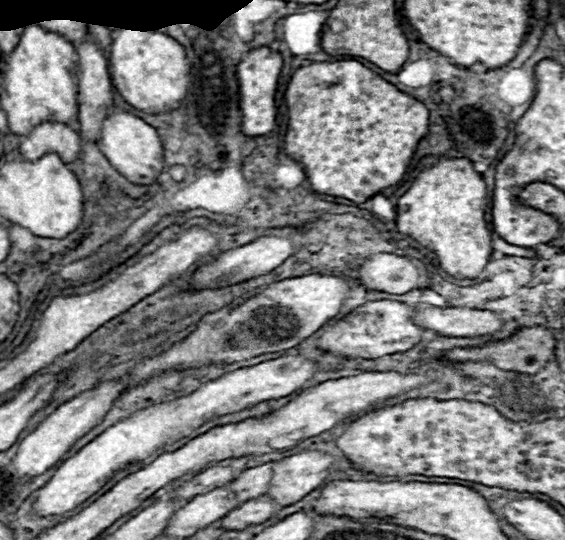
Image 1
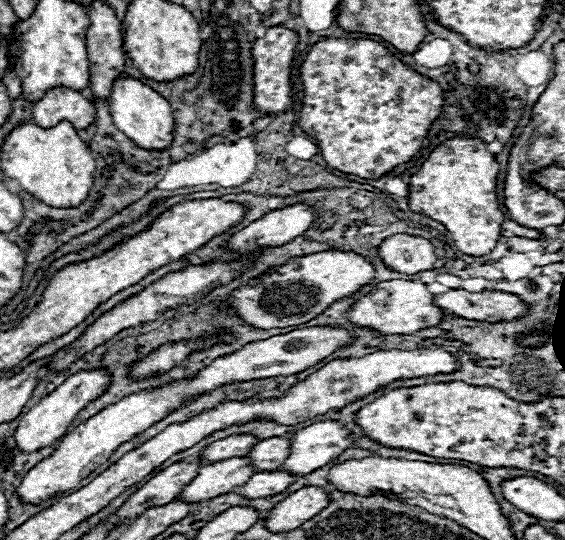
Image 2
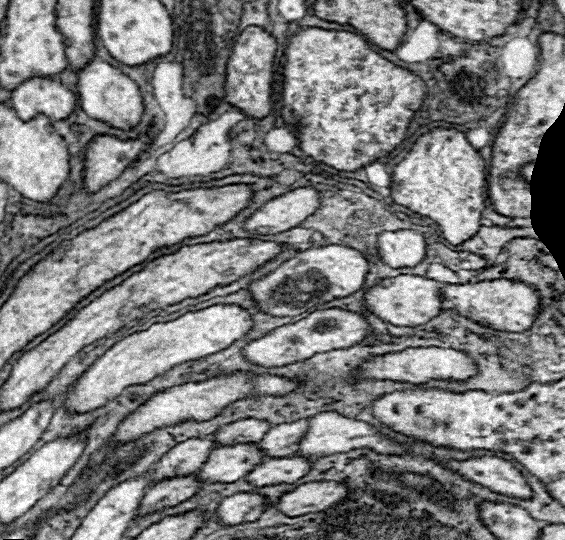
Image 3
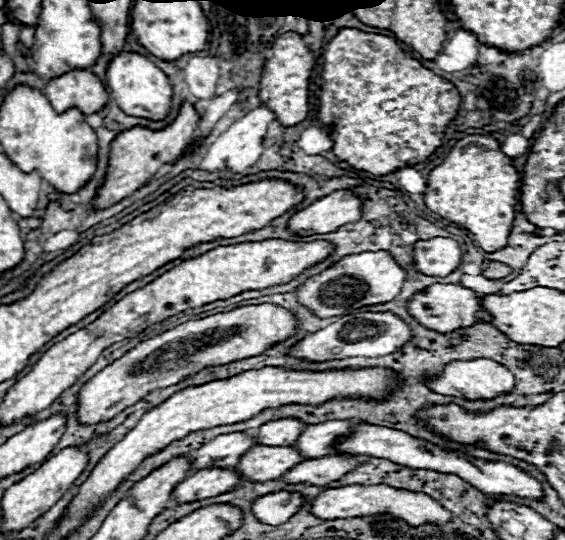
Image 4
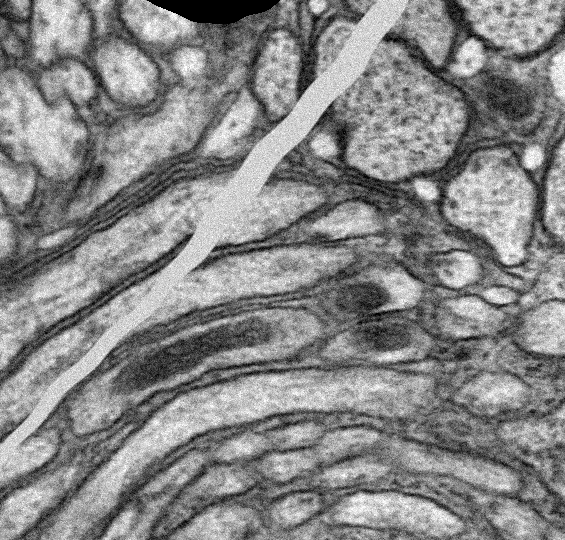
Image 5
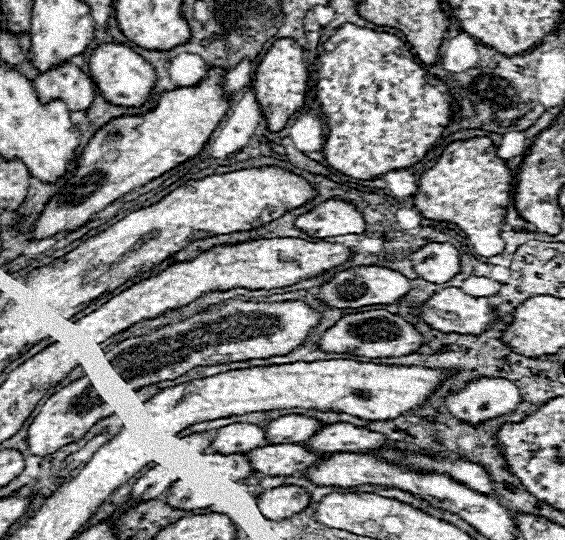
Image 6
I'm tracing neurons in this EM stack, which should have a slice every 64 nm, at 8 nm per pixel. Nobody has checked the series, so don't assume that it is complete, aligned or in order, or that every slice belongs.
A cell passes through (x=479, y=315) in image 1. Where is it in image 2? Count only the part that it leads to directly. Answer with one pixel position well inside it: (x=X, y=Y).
(x=483, y=307)

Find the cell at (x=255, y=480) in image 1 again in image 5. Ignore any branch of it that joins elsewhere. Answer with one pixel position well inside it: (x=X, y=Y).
(x=339, y=444)

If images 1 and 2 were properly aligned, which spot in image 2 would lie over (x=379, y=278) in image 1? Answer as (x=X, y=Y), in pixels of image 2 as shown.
(x=389, y=257)

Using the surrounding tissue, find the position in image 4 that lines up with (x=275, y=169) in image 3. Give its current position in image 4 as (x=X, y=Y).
(x=308, y=173)

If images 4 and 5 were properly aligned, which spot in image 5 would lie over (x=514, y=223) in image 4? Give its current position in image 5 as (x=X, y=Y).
(x=533, y=239)

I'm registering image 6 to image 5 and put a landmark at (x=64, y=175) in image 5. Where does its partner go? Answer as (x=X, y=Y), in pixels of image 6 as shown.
(x=56, y=182)

